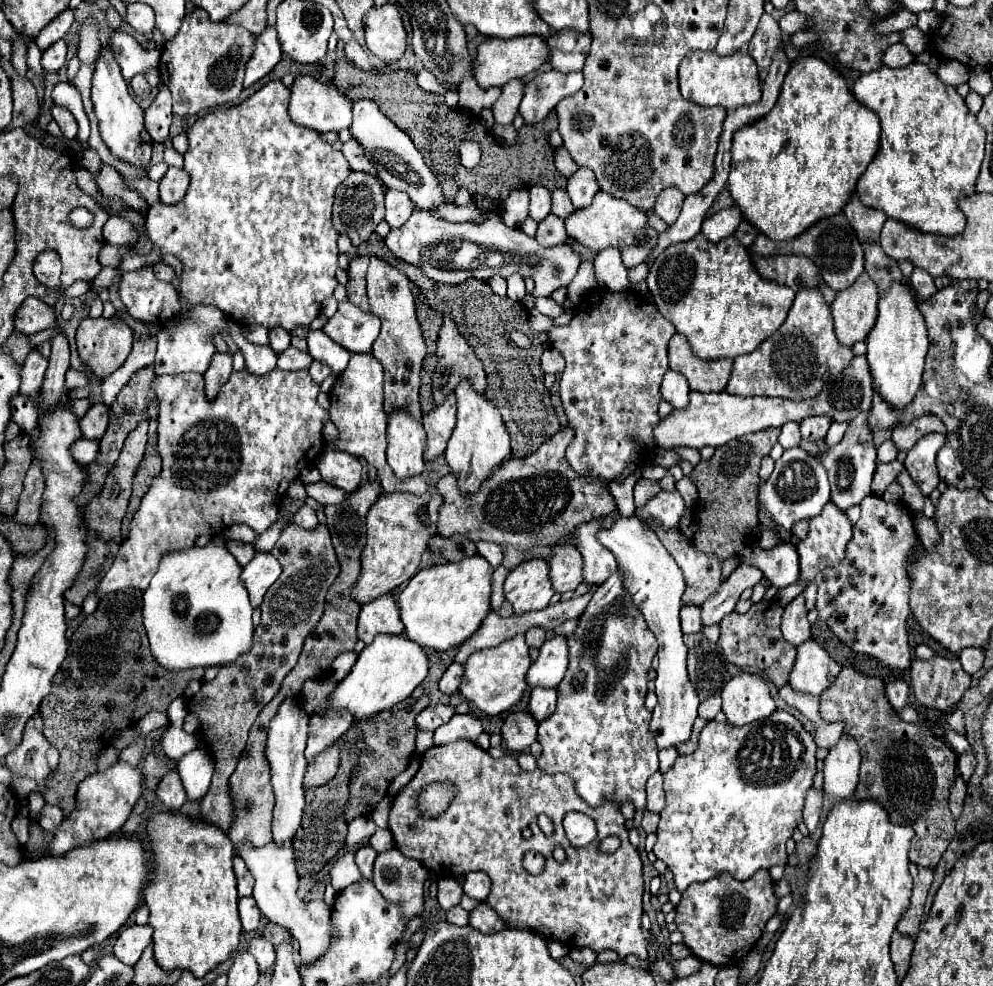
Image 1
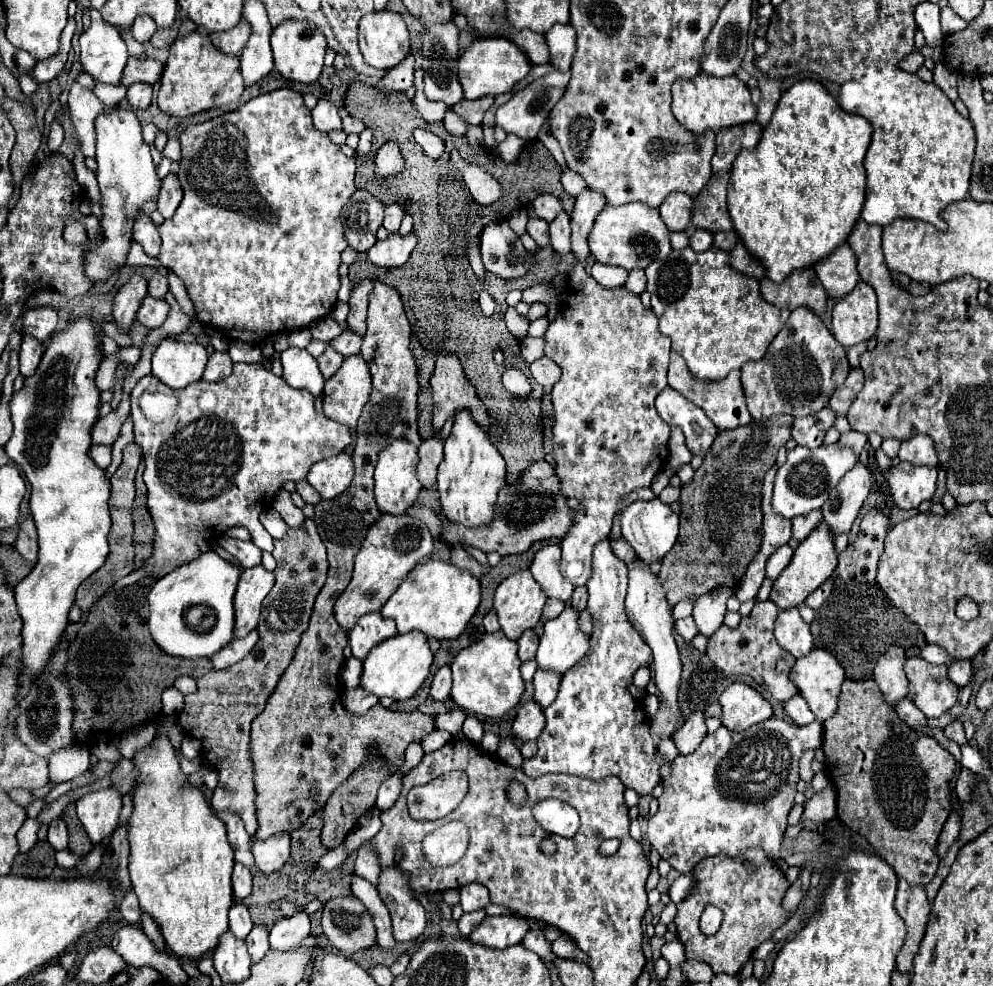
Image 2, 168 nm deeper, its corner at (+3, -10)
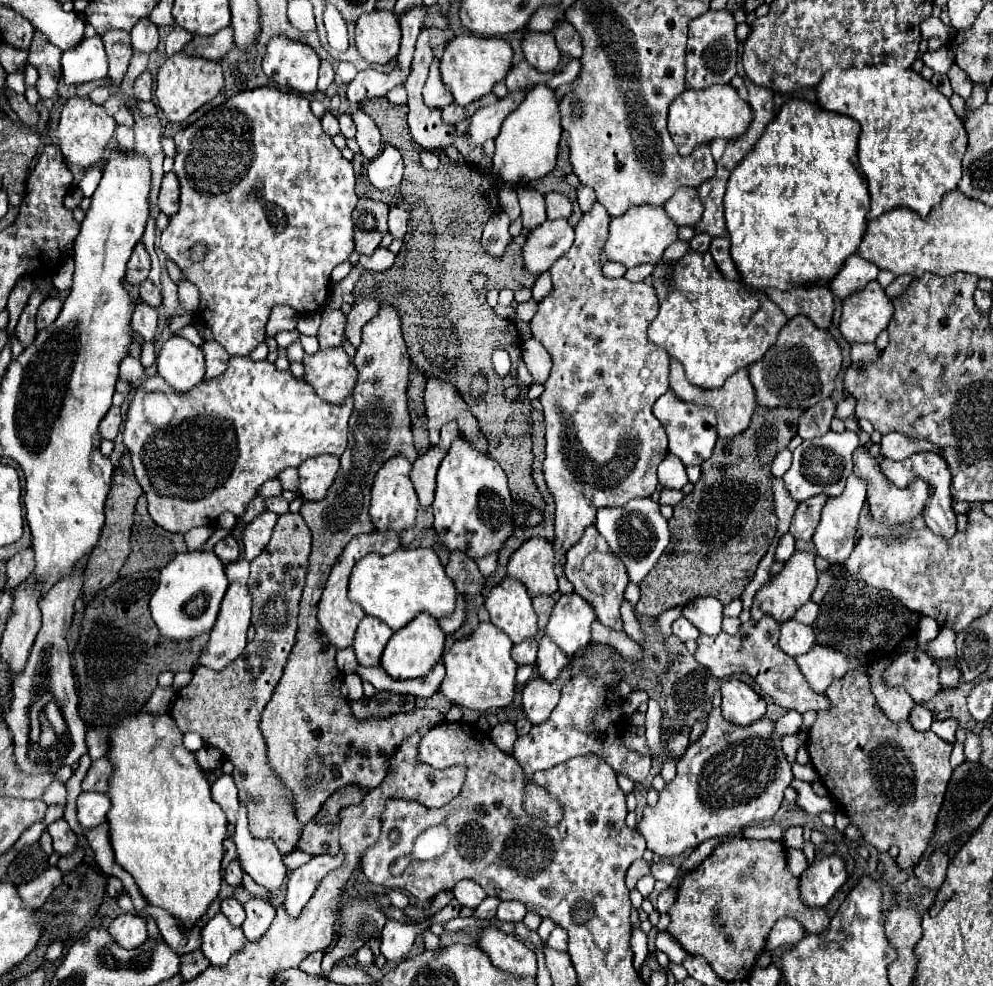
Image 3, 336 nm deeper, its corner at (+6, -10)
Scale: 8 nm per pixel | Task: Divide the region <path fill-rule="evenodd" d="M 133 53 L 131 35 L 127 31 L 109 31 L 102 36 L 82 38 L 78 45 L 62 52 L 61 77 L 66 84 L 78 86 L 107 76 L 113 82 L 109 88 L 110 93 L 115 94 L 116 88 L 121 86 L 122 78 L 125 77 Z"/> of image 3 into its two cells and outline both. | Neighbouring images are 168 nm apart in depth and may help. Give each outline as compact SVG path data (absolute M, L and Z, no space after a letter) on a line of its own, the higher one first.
M109 31L101 36L108 55L109 77L113 84L109 88L111 94L115 94L118 86L121 86L122 78L128 70L129 61L134 49L131 45L131 35L127 31Z
M100 35L82 38L72 49L62 52L61 77L68 85L81 85L108 75L109 63Z

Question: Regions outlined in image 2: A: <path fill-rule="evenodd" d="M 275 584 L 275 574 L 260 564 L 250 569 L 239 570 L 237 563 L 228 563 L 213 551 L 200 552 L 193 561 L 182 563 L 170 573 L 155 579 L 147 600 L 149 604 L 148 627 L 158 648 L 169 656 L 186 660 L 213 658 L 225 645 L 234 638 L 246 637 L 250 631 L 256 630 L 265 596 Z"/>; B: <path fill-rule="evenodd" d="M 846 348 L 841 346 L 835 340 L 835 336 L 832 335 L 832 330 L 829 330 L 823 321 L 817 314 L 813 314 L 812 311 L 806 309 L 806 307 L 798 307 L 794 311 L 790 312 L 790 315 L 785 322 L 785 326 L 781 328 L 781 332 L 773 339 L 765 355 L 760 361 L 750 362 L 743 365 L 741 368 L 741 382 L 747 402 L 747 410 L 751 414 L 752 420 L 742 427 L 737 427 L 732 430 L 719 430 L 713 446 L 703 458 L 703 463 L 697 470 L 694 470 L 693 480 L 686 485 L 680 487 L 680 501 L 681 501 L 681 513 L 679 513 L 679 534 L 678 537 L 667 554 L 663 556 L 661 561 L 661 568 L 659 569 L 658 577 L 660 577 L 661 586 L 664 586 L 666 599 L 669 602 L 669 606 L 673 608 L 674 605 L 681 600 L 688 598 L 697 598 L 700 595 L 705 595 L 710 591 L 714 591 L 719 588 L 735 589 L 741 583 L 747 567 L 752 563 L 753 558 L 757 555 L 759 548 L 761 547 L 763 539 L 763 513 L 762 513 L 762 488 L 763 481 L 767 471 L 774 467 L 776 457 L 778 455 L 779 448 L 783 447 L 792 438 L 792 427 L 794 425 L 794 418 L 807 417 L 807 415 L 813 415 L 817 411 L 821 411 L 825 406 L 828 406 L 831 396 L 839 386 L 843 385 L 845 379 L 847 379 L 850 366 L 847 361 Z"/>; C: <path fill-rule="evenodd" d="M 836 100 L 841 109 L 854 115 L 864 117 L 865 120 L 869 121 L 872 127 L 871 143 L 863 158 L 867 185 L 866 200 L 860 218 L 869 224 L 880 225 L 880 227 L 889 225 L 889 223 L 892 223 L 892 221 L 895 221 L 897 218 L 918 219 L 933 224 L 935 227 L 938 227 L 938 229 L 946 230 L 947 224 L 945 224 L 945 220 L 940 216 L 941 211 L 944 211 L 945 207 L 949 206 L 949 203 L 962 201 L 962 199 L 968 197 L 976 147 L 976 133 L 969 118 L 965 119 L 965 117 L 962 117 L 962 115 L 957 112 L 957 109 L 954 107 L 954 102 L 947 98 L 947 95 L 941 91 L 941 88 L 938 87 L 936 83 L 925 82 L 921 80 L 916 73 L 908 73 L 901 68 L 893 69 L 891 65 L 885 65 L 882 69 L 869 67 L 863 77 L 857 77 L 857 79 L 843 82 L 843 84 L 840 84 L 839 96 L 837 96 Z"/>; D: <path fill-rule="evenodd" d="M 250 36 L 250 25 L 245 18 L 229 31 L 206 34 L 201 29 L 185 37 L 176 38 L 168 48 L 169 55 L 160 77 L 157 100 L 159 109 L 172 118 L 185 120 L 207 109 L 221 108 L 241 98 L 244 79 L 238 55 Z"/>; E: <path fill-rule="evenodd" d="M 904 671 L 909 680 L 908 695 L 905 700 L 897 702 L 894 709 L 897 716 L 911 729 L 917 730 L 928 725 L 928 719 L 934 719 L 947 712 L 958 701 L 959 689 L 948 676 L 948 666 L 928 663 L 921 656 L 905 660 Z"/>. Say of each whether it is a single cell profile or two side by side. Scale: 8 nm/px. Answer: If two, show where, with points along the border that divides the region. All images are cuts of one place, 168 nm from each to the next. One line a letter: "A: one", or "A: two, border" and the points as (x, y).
A: two, border (242, 572), (239, 575), (232, 601), (234, 637)
B: two, border (794, 417), (789, 414), (778, 413), (752, 420)
C: one
D: two, border (208, 34), (208, 40), (215, 47), (222, 52), (237, 56)
E: two, border (906, 698), (921, 711), (927, 720)

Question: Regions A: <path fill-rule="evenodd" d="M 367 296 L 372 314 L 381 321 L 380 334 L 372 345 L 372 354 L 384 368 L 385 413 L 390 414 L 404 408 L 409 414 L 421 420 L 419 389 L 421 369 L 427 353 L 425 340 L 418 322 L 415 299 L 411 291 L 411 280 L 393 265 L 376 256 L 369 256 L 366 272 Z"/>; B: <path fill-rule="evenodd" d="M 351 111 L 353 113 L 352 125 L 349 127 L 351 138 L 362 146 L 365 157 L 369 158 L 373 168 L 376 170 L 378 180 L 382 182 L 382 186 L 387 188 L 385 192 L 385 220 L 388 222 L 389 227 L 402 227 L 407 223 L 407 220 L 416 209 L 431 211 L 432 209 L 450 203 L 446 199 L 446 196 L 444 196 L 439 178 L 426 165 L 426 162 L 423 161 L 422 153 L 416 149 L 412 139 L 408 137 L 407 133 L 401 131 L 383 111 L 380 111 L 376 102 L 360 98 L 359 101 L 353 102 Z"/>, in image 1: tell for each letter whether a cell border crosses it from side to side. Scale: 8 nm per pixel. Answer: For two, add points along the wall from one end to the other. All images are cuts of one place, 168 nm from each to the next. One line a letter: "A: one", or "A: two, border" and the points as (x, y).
A: one
B: two, border (387, 190), (403, 190), (415, 209)

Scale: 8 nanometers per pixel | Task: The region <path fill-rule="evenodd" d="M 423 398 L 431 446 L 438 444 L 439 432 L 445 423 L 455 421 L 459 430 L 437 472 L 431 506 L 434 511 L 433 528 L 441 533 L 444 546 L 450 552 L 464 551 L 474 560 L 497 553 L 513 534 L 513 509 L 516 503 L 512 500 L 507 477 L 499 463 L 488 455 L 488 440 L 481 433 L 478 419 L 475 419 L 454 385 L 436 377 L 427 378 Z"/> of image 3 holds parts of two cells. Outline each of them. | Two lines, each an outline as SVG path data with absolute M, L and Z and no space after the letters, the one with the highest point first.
M436 377L427 378L423 398L431 446L438 444L441 427L455 421L459 434L468 439L474 449L487 452L488 440L481 433L478 419L454 385Z
M459 434L440 463L431 506L434 511L433 528L441 533L444 546L450 552L464 551L474 560L497 553L513 534L515 504L499 463L487 452L474 449L472 443Z

